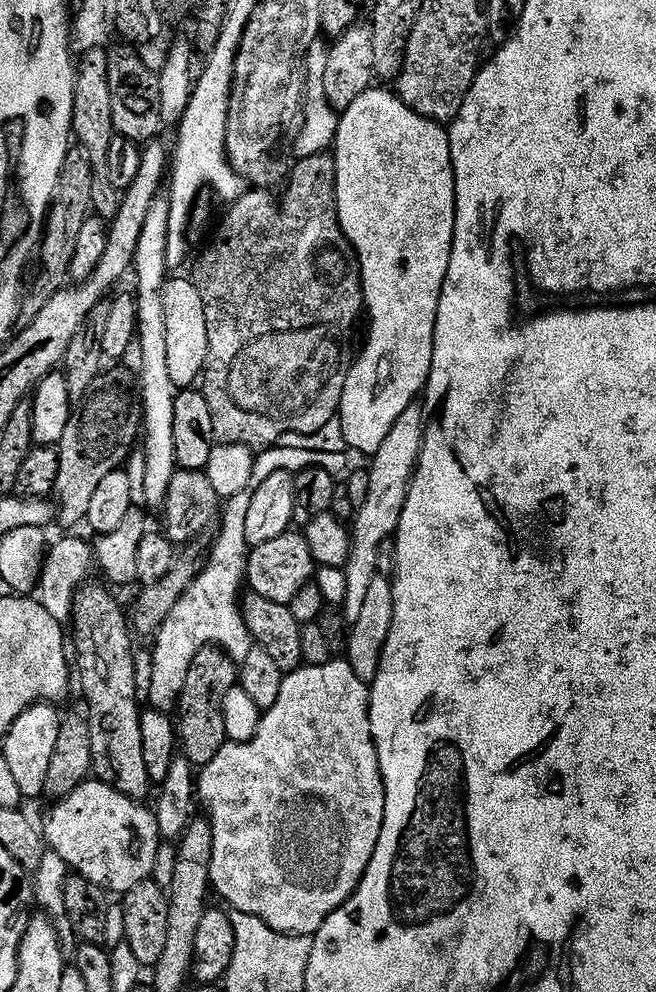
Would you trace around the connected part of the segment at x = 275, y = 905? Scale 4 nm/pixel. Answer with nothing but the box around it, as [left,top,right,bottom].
[198,658,384,936]

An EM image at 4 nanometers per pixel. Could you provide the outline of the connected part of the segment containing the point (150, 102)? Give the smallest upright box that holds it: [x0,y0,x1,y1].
[107,42,165,146]

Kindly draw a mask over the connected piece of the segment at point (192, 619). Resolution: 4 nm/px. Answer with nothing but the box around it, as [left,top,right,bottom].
[148,491,254,710]

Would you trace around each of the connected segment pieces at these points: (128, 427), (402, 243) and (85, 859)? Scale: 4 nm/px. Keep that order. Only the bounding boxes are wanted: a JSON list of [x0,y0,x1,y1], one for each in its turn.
[[54,371,142,530],[334,86,456,454],[42,778,162,894]]

